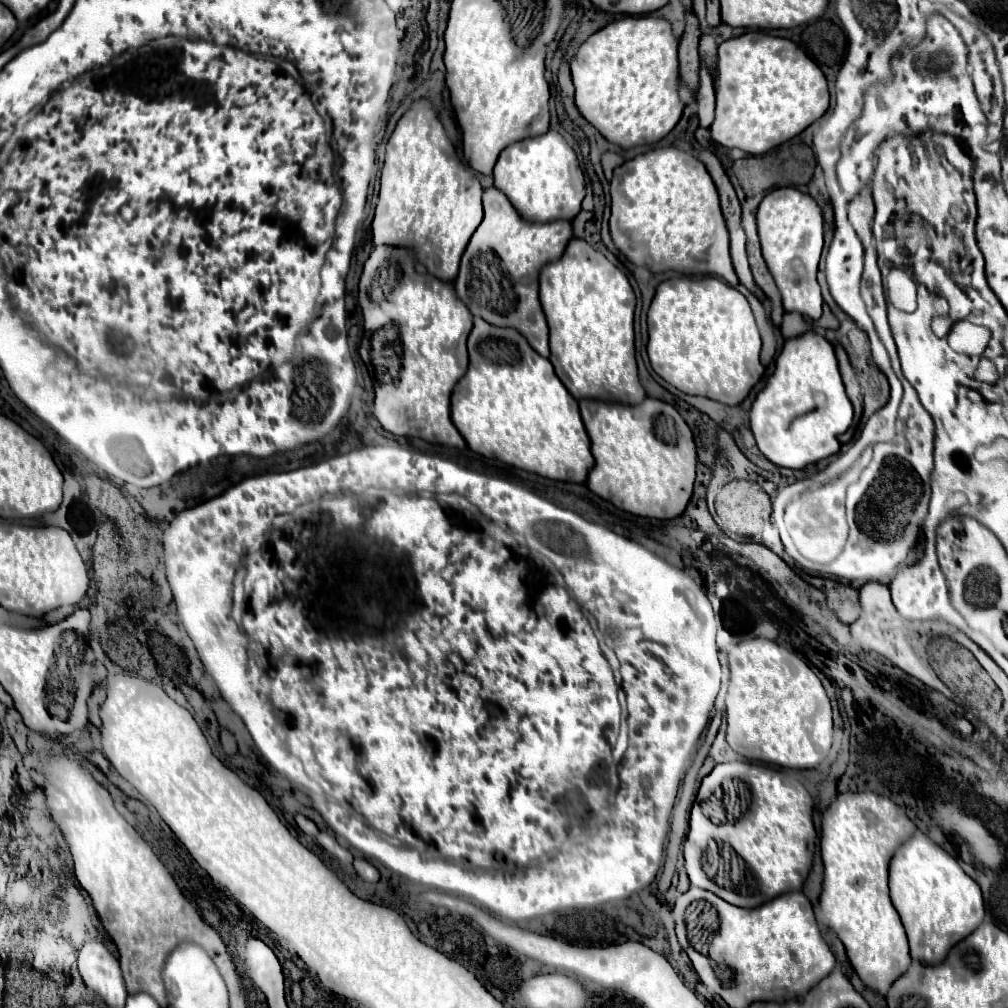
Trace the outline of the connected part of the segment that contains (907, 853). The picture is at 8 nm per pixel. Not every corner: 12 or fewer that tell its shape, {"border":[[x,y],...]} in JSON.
{"border":[[921,830],[889,862],[911,956],[939,964],[985,918],[979,884]]}

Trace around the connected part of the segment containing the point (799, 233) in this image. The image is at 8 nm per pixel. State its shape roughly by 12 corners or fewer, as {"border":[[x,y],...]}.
{"border":[[795,187],[759,204],[785,312],[819,320],[823,212]]}

